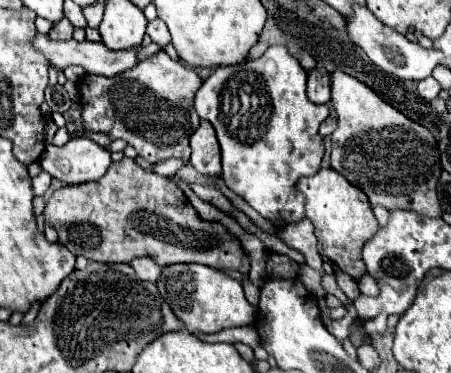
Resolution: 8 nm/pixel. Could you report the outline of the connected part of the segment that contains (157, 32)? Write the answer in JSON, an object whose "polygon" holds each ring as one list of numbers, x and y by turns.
{"polygon":[[159,18,147,24,147,34,149,34,149,38,151,38,155,44,159,44,161,48,165,48,165,46,171,42,171,34,169,34,167,26,165,26]]}

